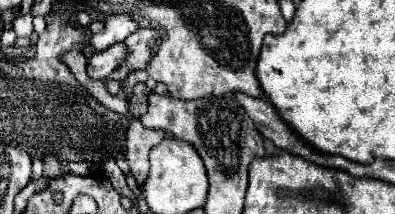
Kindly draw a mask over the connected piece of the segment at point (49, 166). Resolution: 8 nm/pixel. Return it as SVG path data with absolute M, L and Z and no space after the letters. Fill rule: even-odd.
M46 155L44 157L44 175L62 175L62 163L54 157L54 155Z

